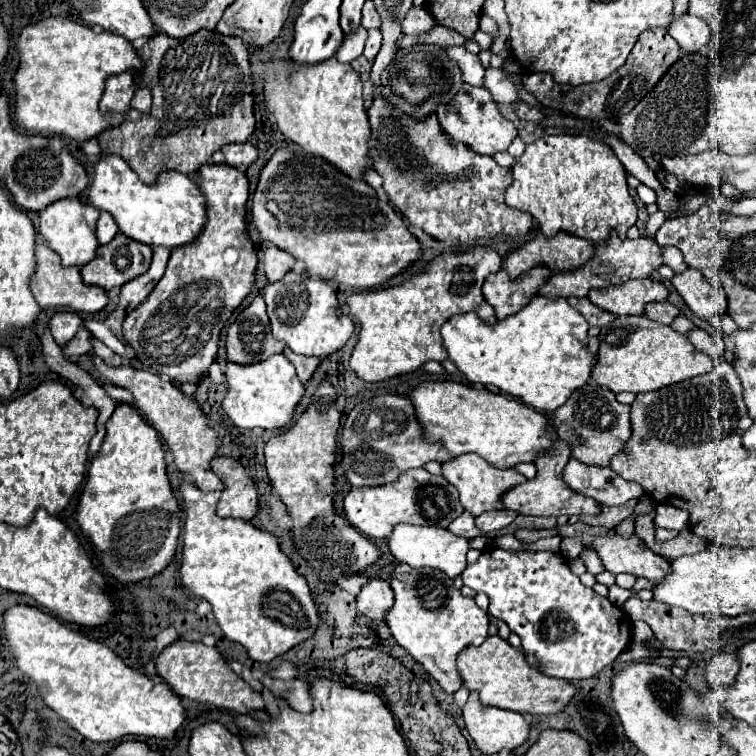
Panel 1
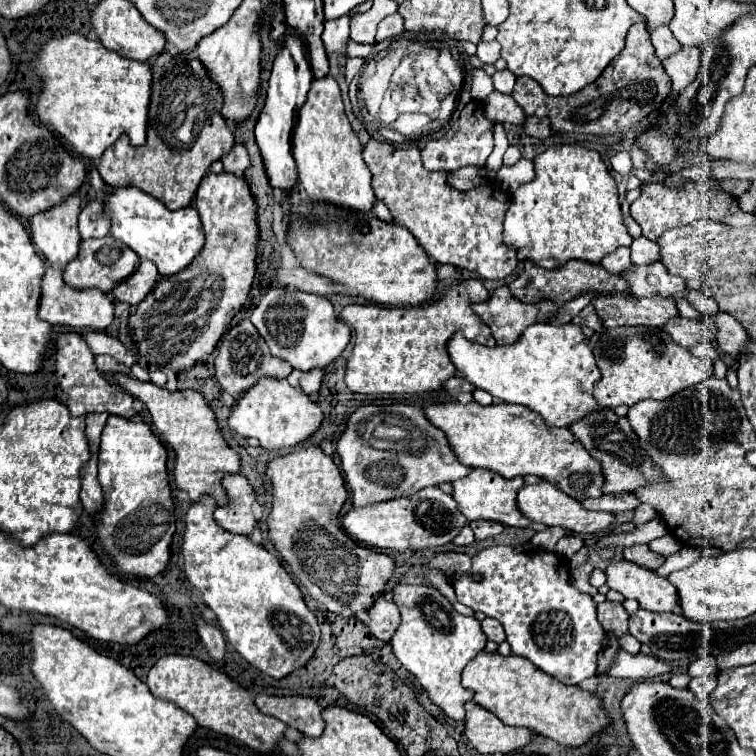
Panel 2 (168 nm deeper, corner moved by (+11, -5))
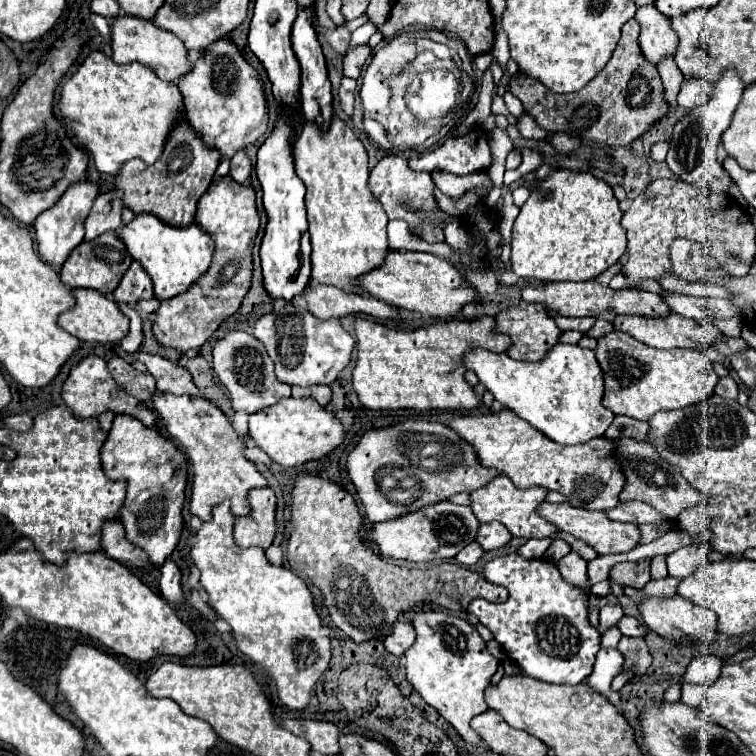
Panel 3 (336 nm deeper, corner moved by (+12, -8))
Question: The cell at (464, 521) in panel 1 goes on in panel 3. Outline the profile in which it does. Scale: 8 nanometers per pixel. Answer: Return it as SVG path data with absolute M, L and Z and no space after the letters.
M472 542L462 548L462 552L456 556L456 562L462 566L474 566L482 554L484 554L484 550L478 546L478 542Z

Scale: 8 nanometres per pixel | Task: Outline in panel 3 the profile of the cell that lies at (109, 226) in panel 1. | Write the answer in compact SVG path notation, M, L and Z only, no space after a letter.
M104 192L94 200L94 206L84 222L86 228L86 240L94 240L104 232L118 230L122 226L122 200L116 192Z

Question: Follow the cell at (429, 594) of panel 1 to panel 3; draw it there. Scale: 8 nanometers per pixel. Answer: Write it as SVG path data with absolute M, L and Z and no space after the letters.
M418 610L414 612L412 626L416 630L416 642L404 654L406 680L468 744L480 744L482 738L470 728L470 720L488 710L484 690L498 668L498 660L486 650L486 642L476 628L454 614Z

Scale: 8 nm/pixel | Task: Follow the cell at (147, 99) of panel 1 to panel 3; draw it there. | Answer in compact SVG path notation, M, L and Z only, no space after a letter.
M90 52L90 56L80 64L78 72L66 80L66 84L62 86L60 112L64 122L74 132L76 140L92 156L98 172L112 176L116 176L120 172L120 166L132 158L140 158L148 166L152 166L164 152L164 142L172 132L172 126L176 126L176 122L186 116L184 100L176 84L160 80L156 72L138 62L120 66L104 56L104 52Z

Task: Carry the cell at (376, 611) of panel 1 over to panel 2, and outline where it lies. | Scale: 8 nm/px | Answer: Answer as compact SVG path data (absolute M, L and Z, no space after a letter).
M385 597L375 599L375 603L367 609L369 615L369 631L381 639L381 641L391 641L397 625L399 625L399 611L393 601L387 601Z

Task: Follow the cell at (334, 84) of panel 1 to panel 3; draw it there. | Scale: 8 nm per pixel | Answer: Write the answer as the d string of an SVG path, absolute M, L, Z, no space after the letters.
M338 116L332 118L326 134L314 124L304 122L304 130L294 146L294 170L306 186L312 282L326 282L350 294L364 294L358 276L380 268L392 250L386 236L388 216L368 188L366 148Z

